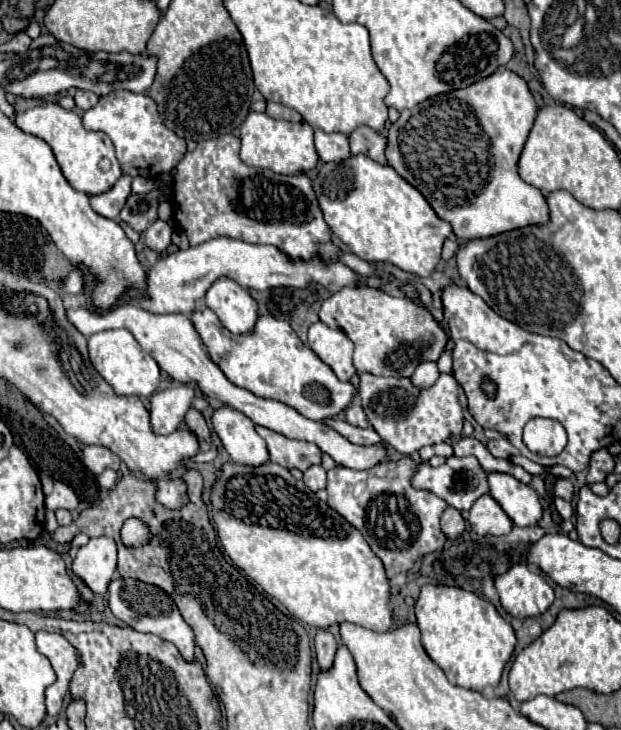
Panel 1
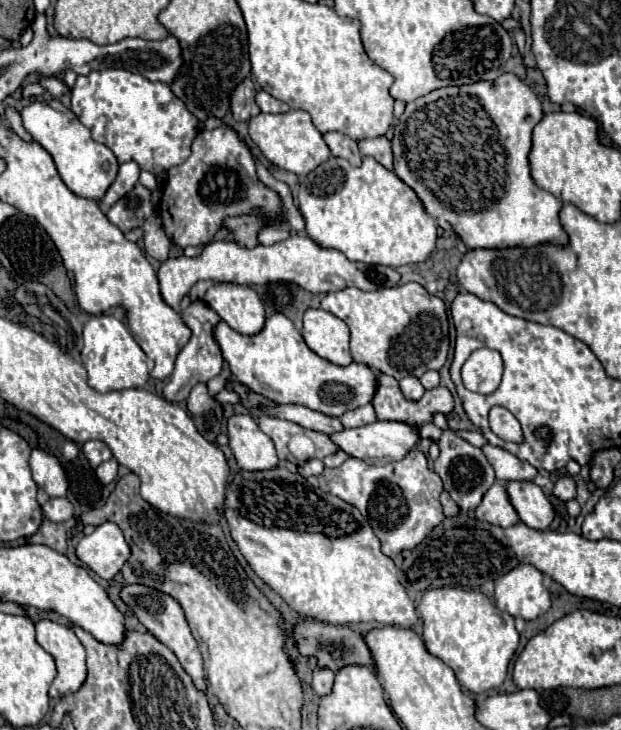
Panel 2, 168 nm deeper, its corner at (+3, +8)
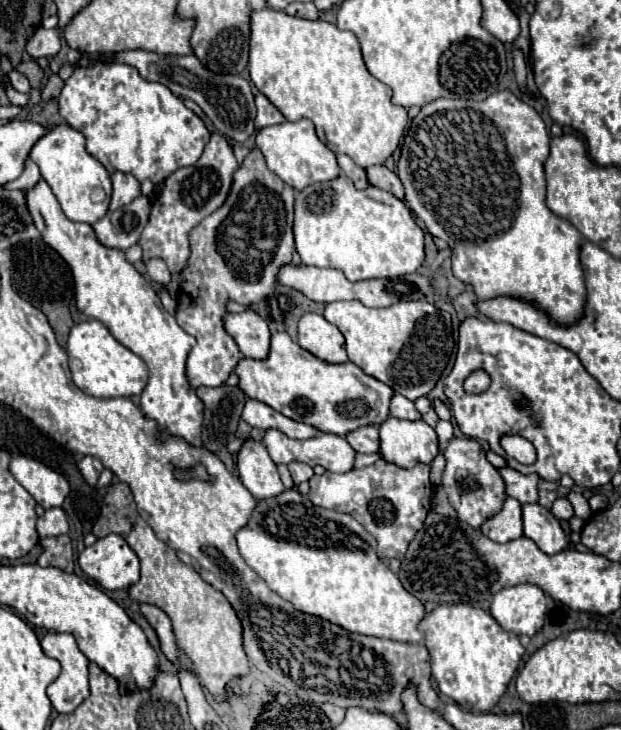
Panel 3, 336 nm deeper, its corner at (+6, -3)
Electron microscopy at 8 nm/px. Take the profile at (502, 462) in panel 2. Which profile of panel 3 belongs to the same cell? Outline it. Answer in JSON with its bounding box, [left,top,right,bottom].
[499,469,537,503]

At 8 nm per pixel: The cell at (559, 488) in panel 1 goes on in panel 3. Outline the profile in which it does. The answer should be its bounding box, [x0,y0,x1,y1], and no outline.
[551,497,573,521]

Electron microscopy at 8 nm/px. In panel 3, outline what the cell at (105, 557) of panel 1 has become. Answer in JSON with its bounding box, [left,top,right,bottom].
[79,535,139,591]

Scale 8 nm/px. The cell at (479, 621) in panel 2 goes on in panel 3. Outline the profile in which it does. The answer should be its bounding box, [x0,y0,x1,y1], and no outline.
[419,603,525,713]

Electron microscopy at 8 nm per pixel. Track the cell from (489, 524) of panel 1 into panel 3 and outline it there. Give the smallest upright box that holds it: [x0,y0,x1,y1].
[481,497,523,543]

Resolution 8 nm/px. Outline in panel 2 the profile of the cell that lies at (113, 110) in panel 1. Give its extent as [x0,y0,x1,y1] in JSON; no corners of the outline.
[72,70,198,174]

